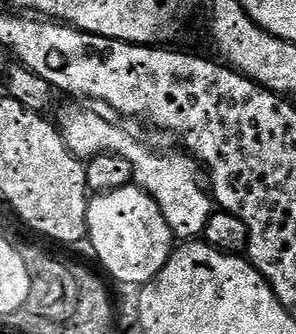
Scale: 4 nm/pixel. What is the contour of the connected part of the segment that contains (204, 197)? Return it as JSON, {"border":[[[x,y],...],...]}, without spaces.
{"border":[[[73,107],[61,115],[59,122],[61,136],[65,139],[67,149],[82,161],[88,161],[95,155],[118,155],[127,157],[133,166],[133,183],[141,187],[155,202],[163,213],[167,225],[173,230],[177,241],[193,241],[204,236],[205,226],[213,216],[215,204],[210,192],[197,180],[199,164],[192,155],[184,150],[169,151],[166,155],[156,155],[145,143],[140,143],[129,131],[108,123],[101,115],[93,111],[84,111]]]}

